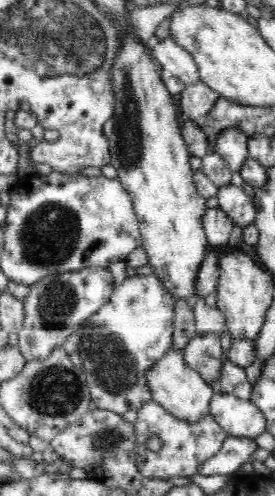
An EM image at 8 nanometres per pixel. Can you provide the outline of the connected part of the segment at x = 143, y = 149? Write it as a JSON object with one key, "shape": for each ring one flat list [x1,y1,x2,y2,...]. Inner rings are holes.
{"shape":[[126,39,124,47,114,57,110,74,113,75,113,84,116,86,117,107,107,134,110,164,116,168,122,187,132,196,133,210,138,218,143,241,141,246,147,253,154,274,176,301,182,300,184,303,195,305,198,299,198,273,210,249,202,221,208,209,207,199,198,193,193,182,191,155,186,149,180,123,176,118,176,107,164,84,164,73,160,73,160,69,161,65,155,60,152,52,147,51,138,39]]}

